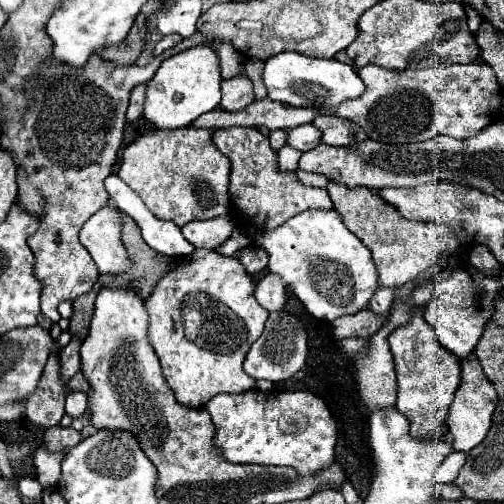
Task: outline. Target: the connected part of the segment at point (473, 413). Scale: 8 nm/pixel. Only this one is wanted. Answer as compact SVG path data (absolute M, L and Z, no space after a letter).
M473 354L471 358L465 358L461 362L461 386L455 392L455 400L451 404L449 418L447 418L453 450L469 452L487 436L487 432L491 428L491 416L495 410L495 400L497 400L497 392L495 392L493 384L485 378L485 374L477 362L477 356Z

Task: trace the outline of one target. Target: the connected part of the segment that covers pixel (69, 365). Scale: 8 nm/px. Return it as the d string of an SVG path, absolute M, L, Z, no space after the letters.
M71 338L71 342L61 350L59 360L61 360L61 382L67 384L71 380L71 376L81 368L81 358L79 358L79 348L81 348L81 340Z

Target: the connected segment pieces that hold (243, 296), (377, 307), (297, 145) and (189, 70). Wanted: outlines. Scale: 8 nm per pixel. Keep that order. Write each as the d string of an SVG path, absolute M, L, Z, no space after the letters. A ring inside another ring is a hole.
M203 248L203 250L195 250L190 255L190 260L187 264L181 264L175 270L169 270L159 280L159 284L155 286L155 290L149 294L149 298L145 300L145 310L149 314L149 330L147 330L147 336L149 336L149 342L151 342L153 350L155 350L155 354L161 360L163 376L165 376L167 384L171 386L177 402L181 402L185 406L201 408L215 394L221 394L221 392L235 394L235 392L247 392L247 390L253 390L255 388L255 380L251 380L251 376L247 376L243 372L243 360L245 360L251 344L261 336L269 312L259 306L259 302L255 300L253 292L255 292L255 284L251 282L249 274L245 272L245 268L239 264L239 260L235 256L223 256L223 254L215 252L215 250L205 250ZM195 294L203 294L203 298L217 298L217 310L221 310L221 324L217 324L217 326L211 324L205 330L205 334L201 334L201 338L195 344L191 344L183 336L181 302L185 302L185 298L189 300Z
M377 288L377 292L373 294L373 298L369 300L369 310L379 314L379 316L387 316L391 306L393 306L393 298L395 298L395 290L393 288Z
M301 124L297 128L287 130L287 144L295 150L311 150L319 144L319 130L313 128L313 124Z
M189 48L167 58L157 74L147 82L143 116L159 130L177 130L193 124L201 114L211 112L221 102L219 58L211 48Z

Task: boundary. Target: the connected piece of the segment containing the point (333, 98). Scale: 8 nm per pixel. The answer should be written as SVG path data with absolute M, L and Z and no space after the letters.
M281 52L277 56L271 56L263 68L263 82L267 86L267 96L271 100L289 106L315 106L325 110L335 108L343 100L357 98L359 92L365 90L365 84L357 76L353 66L339 62L335 58L321 60L297 52Z

